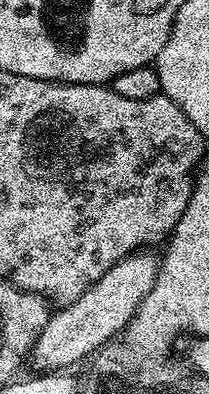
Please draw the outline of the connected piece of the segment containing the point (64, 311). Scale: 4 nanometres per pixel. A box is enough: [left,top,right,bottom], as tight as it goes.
[31,253,159,373]

